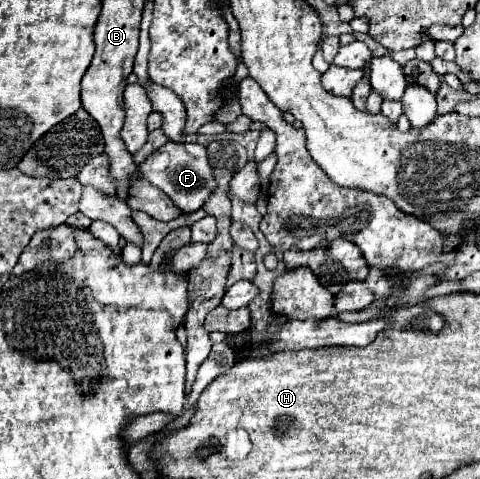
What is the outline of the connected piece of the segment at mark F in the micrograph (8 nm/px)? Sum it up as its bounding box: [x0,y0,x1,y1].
[138,142,216,212]

